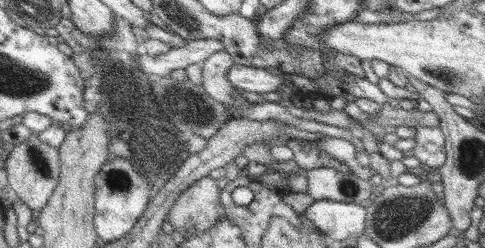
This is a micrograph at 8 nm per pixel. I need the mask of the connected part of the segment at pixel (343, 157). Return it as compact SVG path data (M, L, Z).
M321 137L319 140L311 140L309 142L312 147L324 151L327 155L341 163L345 163L358 178L368 180L373 175L374 171L369 166L362 166L359 163L356 156L358 151L349 140Z

